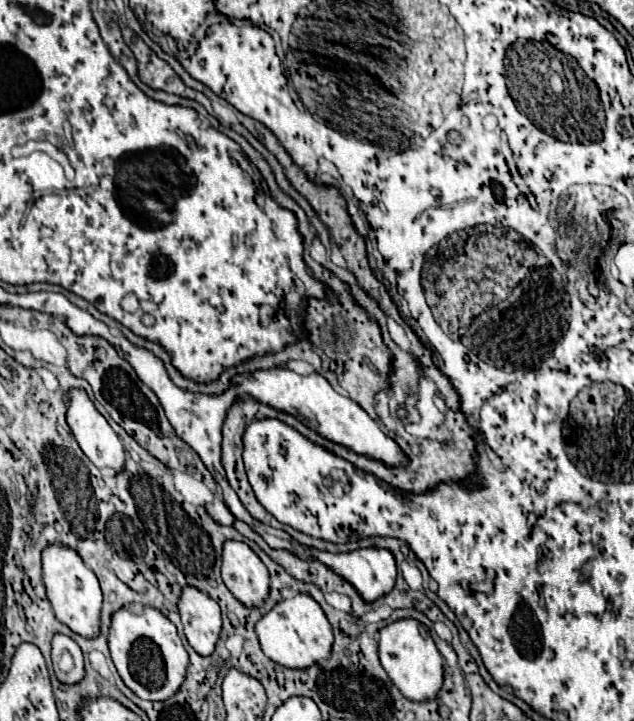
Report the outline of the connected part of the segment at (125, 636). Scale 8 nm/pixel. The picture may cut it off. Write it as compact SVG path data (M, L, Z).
M127 608L117 610L111 622L109 650L125 686L143 700L163 702L171 698L185 680L189 656L177 636L177 628L159 610L147 608L145 616L133 616Z

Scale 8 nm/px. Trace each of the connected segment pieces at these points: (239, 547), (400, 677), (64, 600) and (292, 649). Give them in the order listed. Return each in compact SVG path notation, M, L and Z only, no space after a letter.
M225 542L221 576L229 592L247 608L257 608L269 598L269 572L243 542Z
M397 620L387 624L381 630L381 638L379 638L379 658L391 682L399 688L399 692L407 700L427 702L437 698L443 686L443 656L439 654L427 630L421 636L417 620Z
M47 546L43 550L43 580L57 620L83 638L97 638L101 614L101 588L97 576L81 562L81 556L65 546Z
M295 594L289 600L281 600L269 614L265 614L265 618L261 618L261 622L257 622L255 632L265 656L269 656L273 662L285 668L305 670L331 656L333 646L331 624L325 618L321 606L307 594Z

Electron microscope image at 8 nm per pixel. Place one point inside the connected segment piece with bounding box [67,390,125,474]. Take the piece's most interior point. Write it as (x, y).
(97, 440)

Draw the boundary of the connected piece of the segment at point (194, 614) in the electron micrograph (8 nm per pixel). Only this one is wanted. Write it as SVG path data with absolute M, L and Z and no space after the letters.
M187 586L179 600L179 614L191 648L199 656L211 656L221 634L221 612L217 602L201 594L201 590Z

